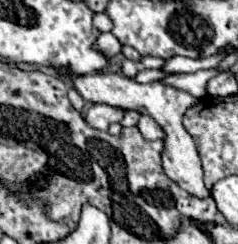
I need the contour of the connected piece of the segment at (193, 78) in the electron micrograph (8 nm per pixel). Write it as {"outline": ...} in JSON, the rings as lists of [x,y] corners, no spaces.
{"outline":[[[211,68],[211,70],[193,72],[193,74],[173,74],[173,76],[167,76],[163,82],[171,84],[179,90],[185,90],[195,98],[203,98],[205,96],[205,86],[207,86],[209,78],[213,78],[215,74],[219,74],[219,70]]]}

